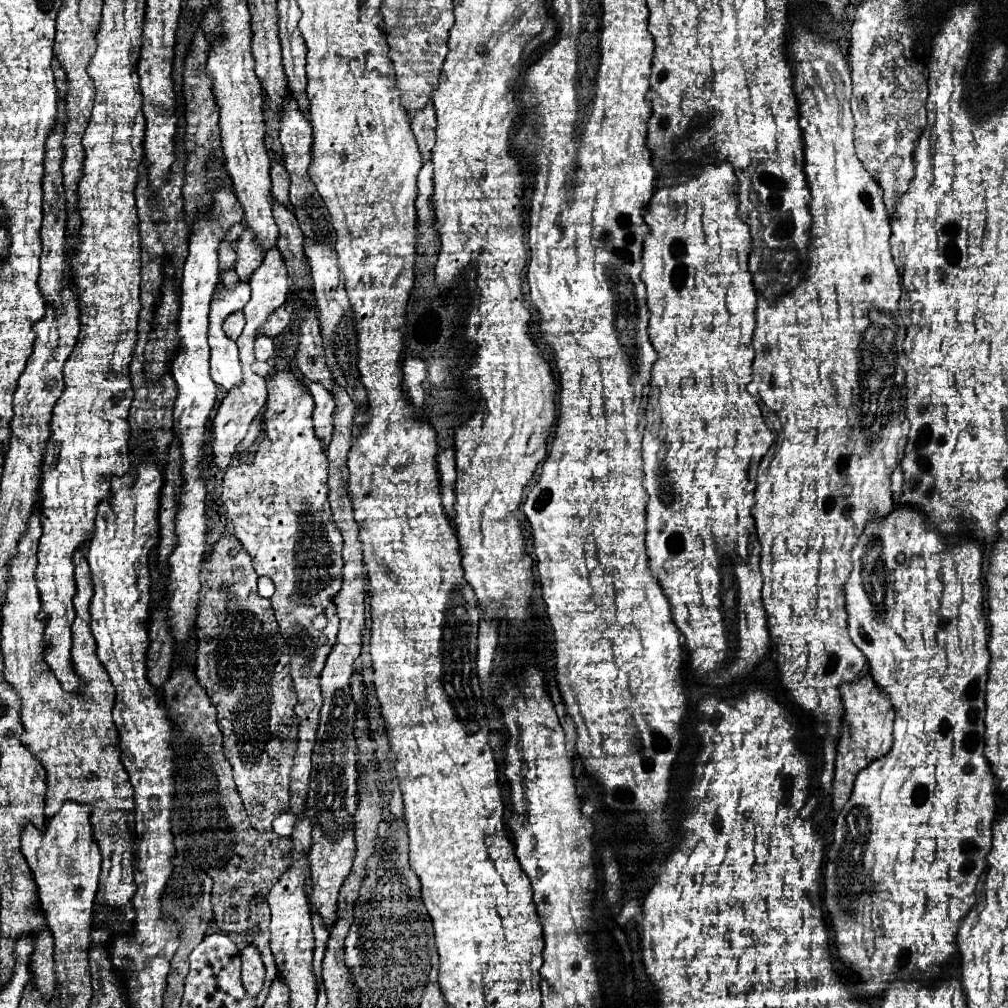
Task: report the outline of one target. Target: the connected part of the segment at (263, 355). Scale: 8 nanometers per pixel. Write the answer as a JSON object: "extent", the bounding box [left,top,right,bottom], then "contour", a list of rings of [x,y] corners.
{"extent":[255,337,273,361],"contour":[[[257,337],[255,339],[255,357],[259,361],[267,361],[273,357],[273,339],[271,337]]]}

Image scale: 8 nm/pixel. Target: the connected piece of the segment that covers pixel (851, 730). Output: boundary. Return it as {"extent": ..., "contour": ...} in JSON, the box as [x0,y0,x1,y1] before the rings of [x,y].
{"extent":[833,675,895,811],"contour":[[[871,675],[851,683],[843,683],[839,693],[841,693],[845,713],[841,721],[841,737],[837,743],[837,759],[835,759],[835,779],[833,779],[833,809],[835,811],[839,811],[847,803],[857,771],[865,769],[871,761],[879,759],[891,749],[891,743],[893,743],[891,727],[895,717],[889,695],[879,685],[875,685]]]}

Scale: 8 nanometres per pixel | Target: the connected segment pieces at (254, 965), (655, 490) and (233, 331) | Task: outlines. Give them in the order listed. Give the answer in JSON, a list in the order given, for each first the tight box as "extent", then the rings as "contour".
[{"extent":[241,945,265,997],"contour":[[[247,945],[241,951],[241,961],[243,961],[243,985],[251,997],[259,995],[265,983],[265,967],[261,961],[261,953],[257,951],[255,945]]]},{"extent":[641,161,775,685],"contour":[[[667,161],[659,185],[655,187],[655,193],[649,201],[649,205],[643,209],[643,219],[649,227],[649,235],[645,237],[643,245],[643,271],[641,279],[647,287],[647,307],[649,307],[649,341],[655,347],[659,359],[655,361],[651,369],[651,393],[647,403],[647,433],[643,437],[643,487],[649,495],[647,503],[647,555],[649,555],[649,569],[659,579],[659,585],[663,593],[667,595],[671,603],[671,613],[675,625],[681,629],[681,633],[687,639],[687,647],[691,653],[691,669],[697,671],[697,675],[709,683],[709,685],[729,685],[733,679],[747,675],[759,659],[767,653],[769,647],[769,631],[767,631],[767,613],[763,609],[761,601],[761,571],[759,571],[759,551],[761,545],[757,541],[755,533],[755,521],[751,515],[753,507],[753,491],[757,481],[757,467],[767,449],[775,441],[775,433],[769,431],[765,417],[761,413],[761,407],[757,401],[753,401],[753,395],[745,389],[751,381],[751,363],[753,363],[753,347],[751,347],[751,335],[755,329],[755,287],[753,277],[749,273],[749,253],[751,253],[751,233],[745,221],[739,217],[739,199],[737,199],[737,177],[733,173],[733,165],[719,163],[719,165],[701,165],[693,167],[693,163],[685,161]]]},{"extent":[223,311,243,335],"contour":[[[235,311],[233,315],[229,315],[227,319],[225,319],[225,323],[223,323],[223,331],[227,333],[227,335],[239,335],[241,333],[241,329],[243,329],[243,311]]]}]

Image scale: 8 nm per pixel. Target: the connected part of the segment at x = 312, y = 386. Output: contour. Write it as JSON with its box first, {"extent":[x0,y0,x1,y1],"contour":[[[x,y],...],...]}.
{"extent":[305,381,335,445],"contour":[[[305,381],[313,401],[315,401],[315,411],[313,411],[313,423],[317,429],[317,437],[329,445],[331,441],[331,431],[333,431],[333,411],[335,411],[335,401],[333,395],[317,381]]]}

